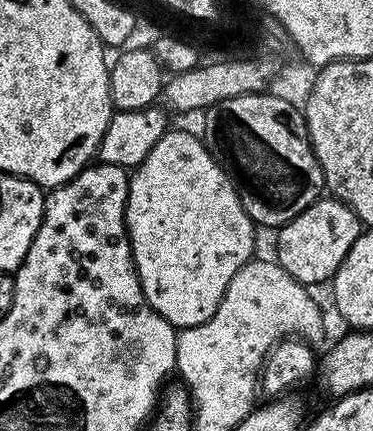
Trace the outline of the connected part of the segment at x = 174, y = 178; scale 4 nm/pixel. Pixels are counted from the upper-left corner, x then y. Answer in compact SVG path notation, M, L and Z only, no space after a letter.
M169 131L154 143L154 151L137 165L128 183L126 203L128 238L132 244L132 258L142 283L142 291L162 315L177 330L198 327L218 311L230 279L238 275L247 261L253 260L256 249L257 226L246 215L232 185L232 178L223 165L213 157L199 136L192 133Z

